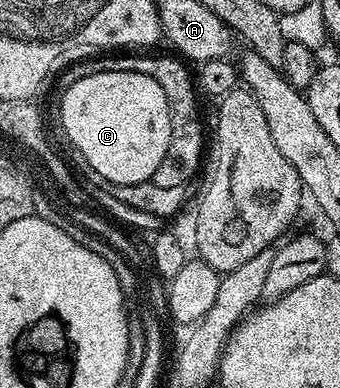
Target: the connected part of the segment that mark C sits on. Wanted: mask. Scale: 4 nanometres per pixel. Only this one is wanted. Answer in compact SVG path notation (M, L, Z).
M132 72L93 74L90 78L81 78L78 82L74 82L66 92L61 93L60 100L62 100L62 128L66 131L66 136L70 139L71 146L86 159L87 166L100 179L106 180L105 183L107 185L128 184L131 186L153 181L156 174L156 166L160 166L160 162L164 162L164 153L168 150L168 142L172 134L168 98L164 98L164 90L160 86L160 82L156 82L144 74Z

